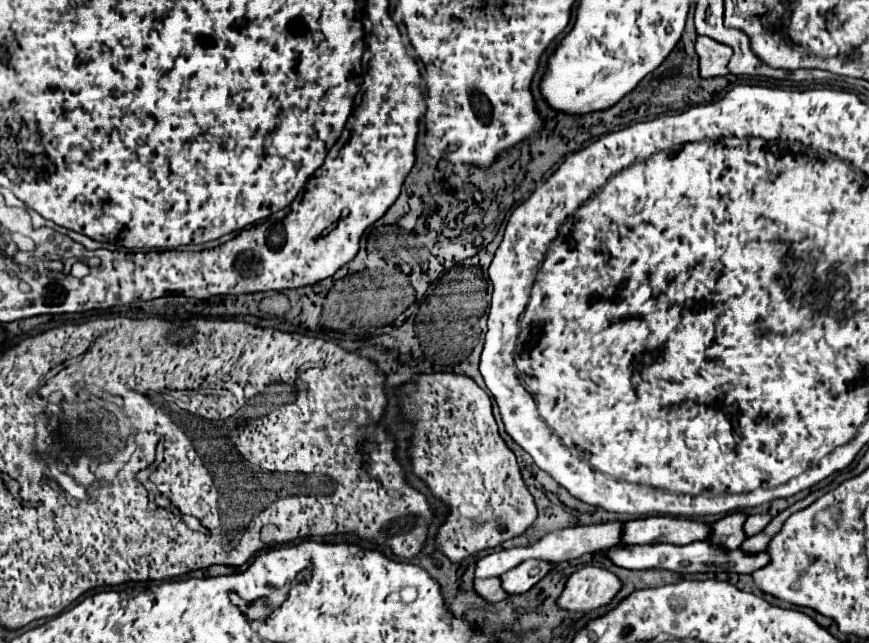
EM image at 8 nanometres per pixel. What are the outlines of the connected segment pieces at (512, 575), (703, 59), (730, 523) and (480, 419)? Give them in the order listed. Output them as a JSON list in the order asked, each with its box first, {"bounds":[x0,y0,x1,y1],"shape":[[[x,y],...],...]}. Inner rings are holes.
[{"bounds":[501,560,555,594],"shape":[[[525,560],[525,562],[521,562],[521,566],[505,572],[505,574],[501,576],[501,582],[503,582],[505,592],[509,592],[509,594],[523,594],[523,592],[527,592],[529,588],[533,588],[539,580],[543,580],[553,568],[555,568],[555,564],[551,564],[551,562]],[[535,566],[539,566],[541,572],[539,572],[537,576],[529,576],[529,570],[535,568]]]},{"bounds":[695,36,731,78],"shape":[[[699,36],[695,50],[699,54],[699,70],[703,78],[717,78],[727,76],[727,62],[731,58],[731,48],[719,42],[713,42],[711,38]]]},{"bounds":[709,512,747,550],"shape":[[[735,512],[717,520],[713,524],[713,534],[709,540],[713,540],[713,544],[717,546],[725,546],[725,550],[737,550],[747,538],[743,532],[745,520],[747,520],[747,514],[743,512]]]},{"bounds":[401,372,537,562],"shape":[[[445,372],[431,376],[423,374],[419,376],[417,384],[405,384],[401,392],[403,412],[415,424],[415,438],[409,450],[413,456],[413,472],[431,488],[437,498],[447,502],[451,508],[451,514],[437,538],[439,550],[451,562],[461,562],[467,556],[495,548],[501,542],[523,534],[537,518],[537,506],[519,474],[515,454],[507,448],[497,432],[489,396],[471,378]]]}]

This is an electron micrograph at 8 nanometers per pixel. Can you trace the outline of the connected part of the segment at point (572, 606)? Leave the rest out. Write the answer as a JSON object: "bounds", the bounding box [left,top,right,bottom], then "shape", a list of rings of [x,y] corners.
{"bounds":[557,566,623,612],"shape":[[[585,566],[571,574],[557,604],[565,610],[591,612],[611,604],[621,588],[623,582],[613,572],[597,566]]]}

